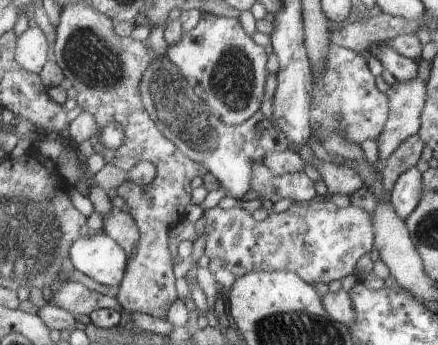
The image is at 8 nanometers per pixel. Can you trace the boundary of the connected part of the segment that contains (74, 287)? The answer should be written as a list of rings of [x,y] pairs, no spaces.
[[[65,282],[55,291],[50,290],[49,304],[76,315],[89,315],[92,311],[109,308],[123,311],[116,298],[110,298],[78,282]]]

